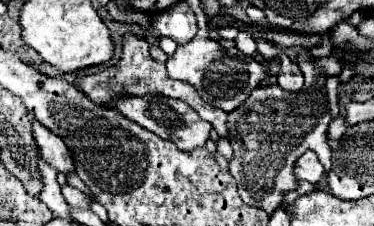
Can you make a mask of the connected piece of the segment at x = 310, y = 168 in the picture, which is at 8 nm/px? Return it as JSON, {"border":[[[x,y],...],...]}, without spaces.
{"border":[[[306,150],[298,160],[296,160],[296,178],[300,180],[308,180],[312,184],[316,184],[322,178],[324,168],[320,166],[320,160],[316,158],[316,154],[312,154],[312,150]]]}

